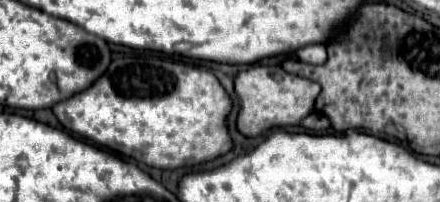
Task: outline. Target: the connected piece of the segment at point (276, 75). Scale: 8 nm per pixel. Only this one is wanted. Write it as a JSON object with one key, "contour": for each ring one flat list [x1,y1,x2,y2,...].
{"contour":[[250,67,248,71,238,73,234,87,240,99,238,131,246,137,258,137,270,129,280,129,288,125,300,125,314,109,314,101,320,93,320,85,296,75,286,73,282,67]]}

